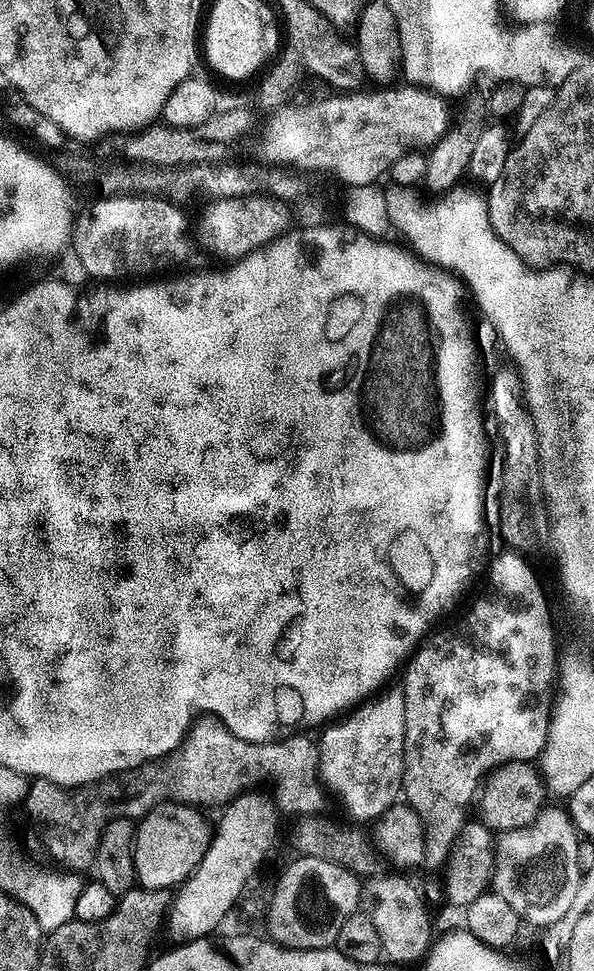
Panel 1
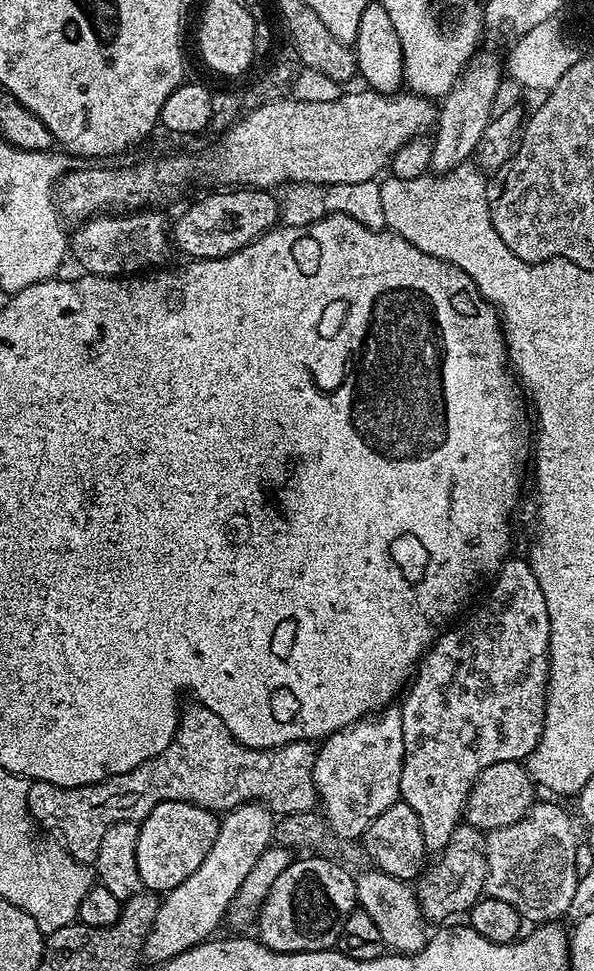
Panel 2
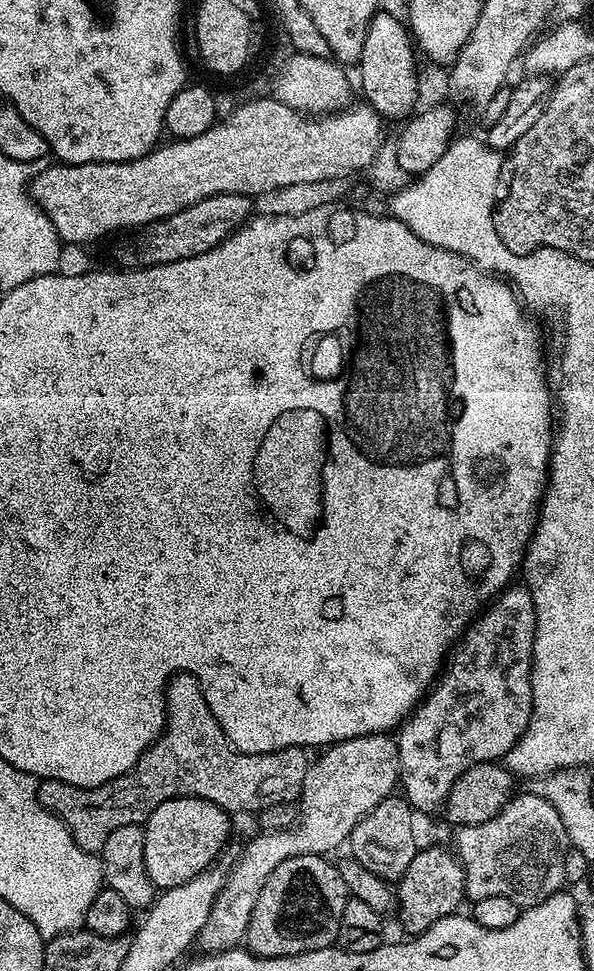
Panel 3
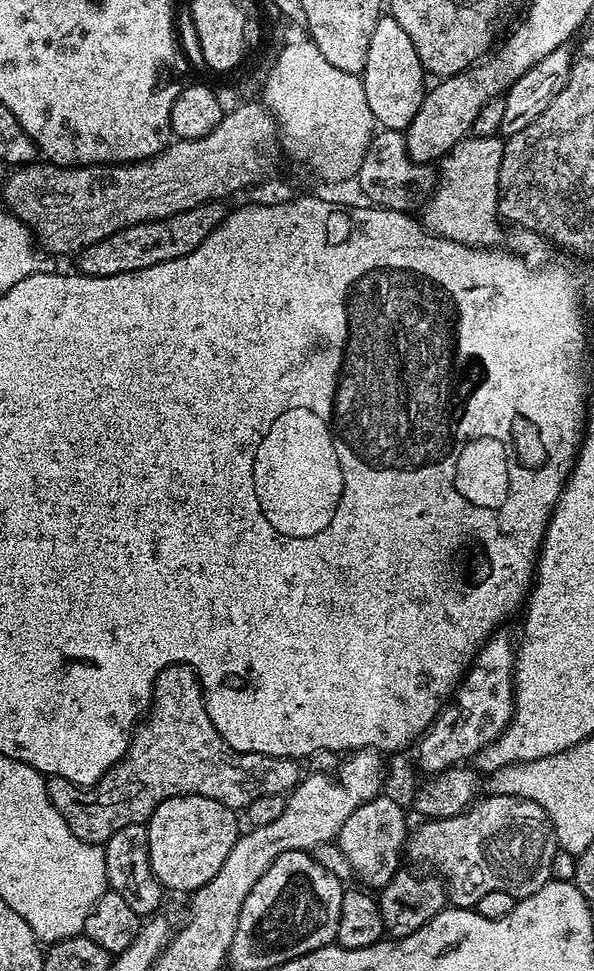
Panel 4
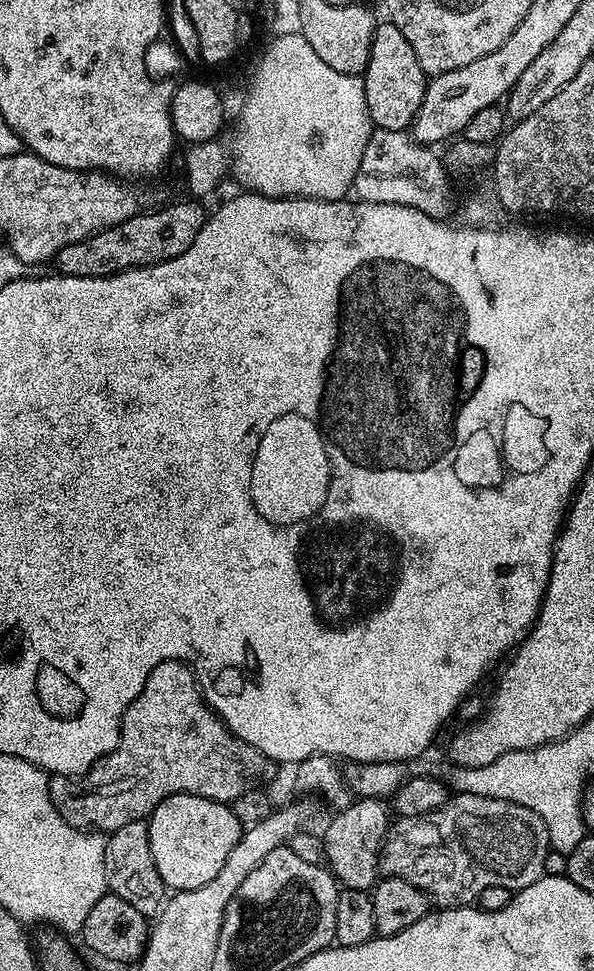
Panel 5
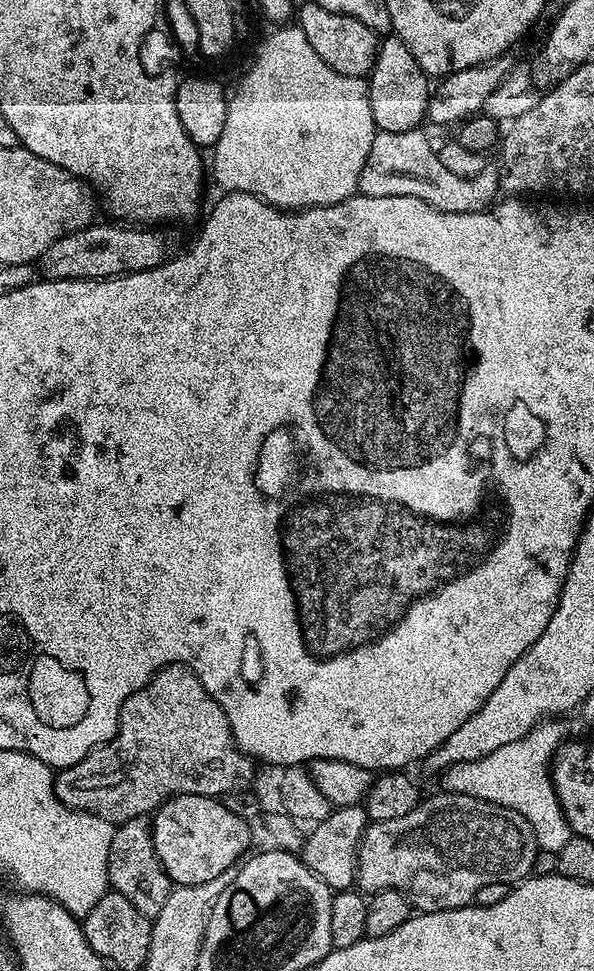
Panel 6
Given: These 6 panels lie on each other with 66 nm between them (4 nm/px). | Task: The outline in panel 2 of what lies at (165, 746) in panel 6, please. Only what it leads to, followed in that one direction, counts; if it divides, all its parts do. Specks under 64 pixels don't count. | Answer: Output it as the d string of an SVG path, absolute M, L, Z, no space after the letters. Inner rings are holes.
M192 702L182 716L183 712L170 746L126 774L109 776L96 784L83 784L81 788L31 781L28 808L33 820L43 822L49 816L69 840L68 853L78 862L92 866L98 858L102 834L110 826L127 820L142 821L154 806L167 800L185 800L217 814L253 802L271 808L276 814L310 812L317 807L314 762L318 748L315 743L295 740L281 748L248 748L238 743L222 718L204 704Z

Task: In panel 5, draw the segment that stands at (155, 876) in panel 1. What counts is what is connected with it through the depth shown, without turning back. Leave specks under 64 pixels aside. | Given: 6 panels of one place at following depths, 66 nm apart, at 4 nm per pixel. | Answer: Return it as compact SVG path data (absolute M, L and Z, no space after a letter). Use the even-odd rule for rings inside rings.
M174 794L158 802L147 821L154 866L158 866L165 889L173 893L206 886L226 866L230 850L238 846L242 835L242 825L227 803L194 794Z

